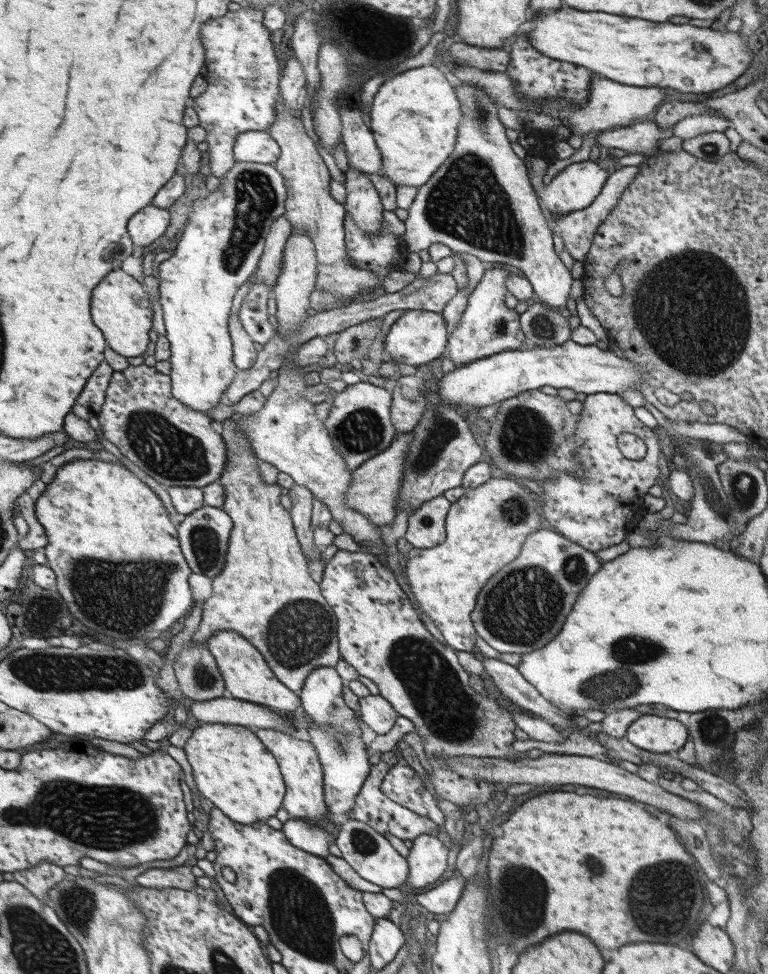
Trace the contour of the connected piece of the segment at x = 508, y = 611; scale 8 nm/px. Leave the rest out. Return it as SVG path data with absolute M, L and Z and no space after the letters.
M542 528L522 544L518 560L502 568L479 592L473 613L478 636L501 654L526 654L540 650L562 630L574 600L600 570L594 552L569 537Z

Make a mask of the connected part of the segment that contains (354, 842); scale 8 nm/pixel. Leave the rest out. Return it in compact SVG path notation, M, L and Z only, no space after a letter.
M354 819L343 821L341 831L335 842L342 850L343 857L352 864L362 878L382 888L398 888L398 886L403 886L409 878L409 861L407 858L400 855L390 845L388 839L369 824Z

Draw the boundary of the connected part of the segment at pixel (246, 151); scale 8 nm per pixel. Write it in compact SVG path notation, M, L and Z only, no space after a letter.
M250 131L238 137L236 161L277 165L283 154L281 145L272 134Z

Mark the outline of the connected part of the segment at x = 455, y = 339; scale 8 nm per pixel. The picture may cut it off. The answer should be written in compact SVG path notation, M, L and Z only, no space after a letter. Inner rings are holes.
M504 268L485 270L482 281L473 288L467 300L467 307L462 313L458 326L451 332L448 358L458 366L497 355L500 351L523 348L527 343L518 312L506 307L504 299L508 292L506 279L511 273ZM498 292L498 294L496 294Z

